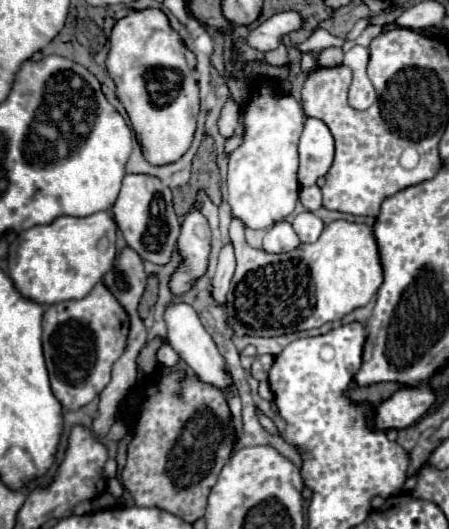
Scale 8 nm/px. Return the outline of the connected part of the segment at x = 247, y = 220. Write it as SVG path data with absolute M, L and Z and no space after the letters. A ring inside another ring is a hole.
M265 83L257 93L253 93L251 103L245 107L245 143L239 145L229 157L229 205L233 217L239 217L251 229L267 229L295 211L299 199L297 183L297 143L303 131L305 113L293 95L277 95L273 83Z

